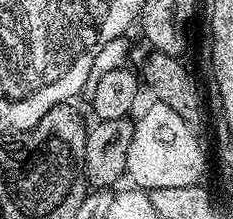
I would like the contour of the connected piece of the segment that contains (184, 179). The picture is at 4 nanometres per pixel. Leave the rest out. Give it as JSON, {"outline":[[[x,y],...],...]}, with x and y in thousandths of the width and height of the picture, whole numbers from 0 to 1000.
{"outline":[[[661,461],[648,466],[648,489],[614,516],[609,530],[588,530],[575,566],[575,621],[567,626],[567,680],[549,680],[549,753],[541,758],[541,799],[549,817],[562,817],[571,849],[592,863],[622,863],[631,877],[652,863],[725,863],[725,854],[751,854],[768,845],[824,845],[850,836],[863,822],[863,799],[884,781],[884,708],[867,694],[867,653],[850,639],[850,616],[833,603],[837,584],[820,566],[790,553],[790,534],[773,534],[773,516],[755,516],[755,498],[721,498],[721,479]]]}

